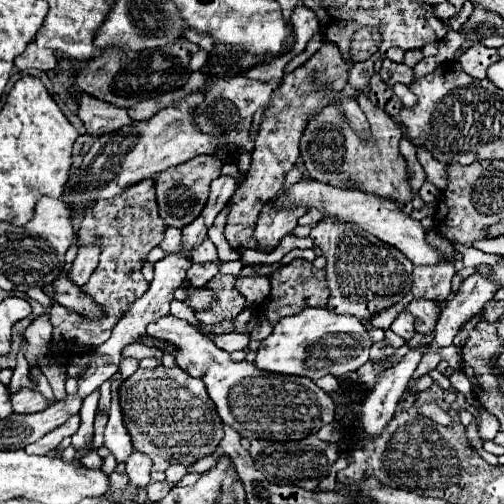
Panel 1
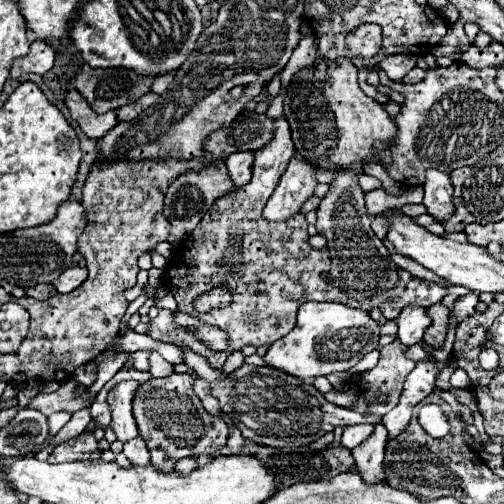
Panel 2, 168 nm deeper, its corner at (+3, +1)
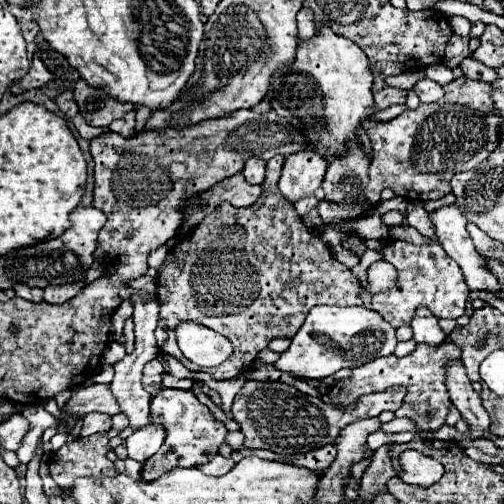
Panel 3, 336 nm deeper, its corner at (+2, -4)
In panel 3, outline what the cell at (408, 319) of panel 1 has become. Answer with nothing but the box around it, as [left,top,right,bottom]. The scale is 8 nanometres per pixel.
[411,307,447,347]

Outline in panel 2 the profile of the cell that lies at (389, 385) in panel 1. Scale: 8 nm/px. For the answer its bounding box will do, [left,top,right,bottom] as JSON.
[352,424,388,484]

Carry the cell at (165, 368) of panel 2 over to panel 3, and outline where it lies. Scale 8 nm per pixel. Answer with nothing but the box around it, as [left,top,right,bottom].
[163,373,191,389]

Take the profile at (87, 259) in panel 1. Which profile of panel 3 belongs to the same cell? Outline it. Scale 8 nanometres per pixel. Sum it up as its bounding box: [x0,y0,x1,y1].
[43,281,85,303]

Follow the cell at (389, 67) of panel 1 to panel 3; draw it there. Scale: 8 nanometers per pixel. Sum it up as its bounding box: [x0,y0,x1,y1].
[413,79,443,103]

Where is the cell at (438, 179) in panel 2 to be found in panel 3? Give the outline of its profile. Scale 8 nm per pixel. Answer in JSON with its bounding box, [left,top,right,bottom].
[429,205,501,297]

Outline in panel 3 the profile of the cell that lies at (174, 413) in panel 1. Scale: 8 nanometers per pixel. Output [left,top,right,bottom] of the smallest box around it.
[141,389,227,481]

